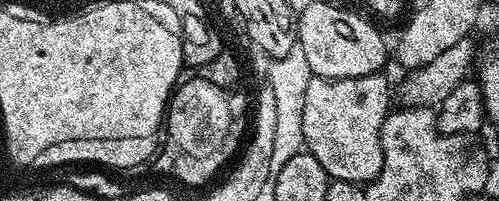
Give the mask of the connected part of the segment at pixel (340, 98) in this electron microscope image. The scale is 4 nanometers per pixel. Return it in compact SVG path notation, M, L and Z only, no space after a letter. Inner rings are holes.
M384 73L368 74L358 78L319 78L314 76L307 84L307 96L303 100L303 136L305 150L323 164L332 181L347 180L368 184L379 176L383 166L381 129L391 112L389 106L389 82Z

